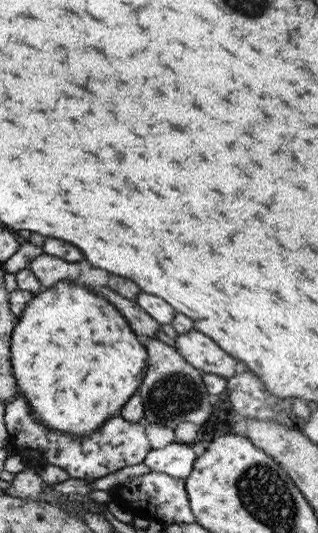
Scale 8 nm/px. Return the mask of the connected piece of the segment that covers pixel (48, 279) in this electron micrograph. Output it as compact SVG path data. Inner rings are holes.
M50 254L38 255L27 267L32 269L32 273L45 288L52 287L56 282L72 282L80 277L78 263L70 263Z

